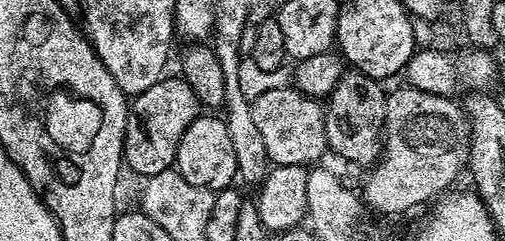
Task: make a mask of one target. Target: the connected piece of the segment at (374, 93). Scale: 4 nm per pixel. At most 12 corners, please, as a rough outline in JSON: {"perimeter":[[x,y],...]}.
{"perimeter":[[344,72],[325,101],[328,150],[369,167],[382,156],[384,86]]}

